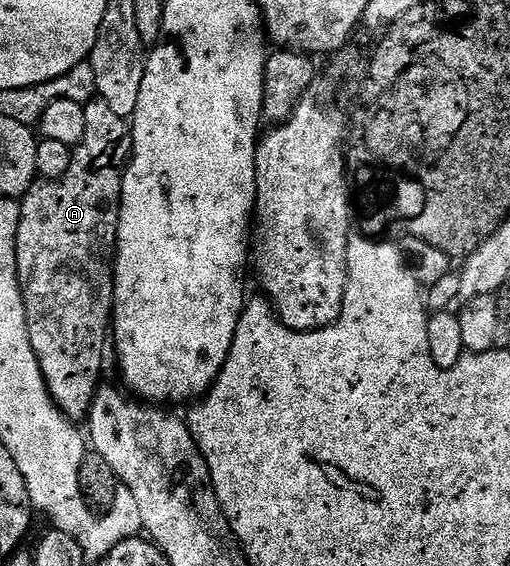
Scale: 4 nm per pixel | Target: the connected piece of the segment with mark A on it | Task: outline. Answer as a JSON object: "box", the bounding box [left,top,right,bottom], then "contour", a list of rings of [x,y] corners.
{"box":[16,96,132,423],"contour":[[[97,96],[84,106],[86,115],[86,135],[72,149],[69,170],[56,180],[37,179],[23,195],[20,201],[20,222],[18,223],[18,239],[16,240],[16,262],[20,276],[20,290],[24,296],[26,307],[26,323],[30,331],[30,347],[34,347],[34,355],[38,355],[38,363],[42,367],[42,375],[46,387],[52,396],[52,402],[61,409],[72,421],[80,423],[87,418],[92,410],[92,401],[96,398],[96,391],[102,384],[100,376],[104,373],[104,348],[110,345],[110,326],[116,300],[116,274],[114,262],[116,260],[116,236],[120,222],[120,192],[124,182],[124,170],[132,155],[132,127],[122,116],[117,115],[106,103],[106,99]]]}

